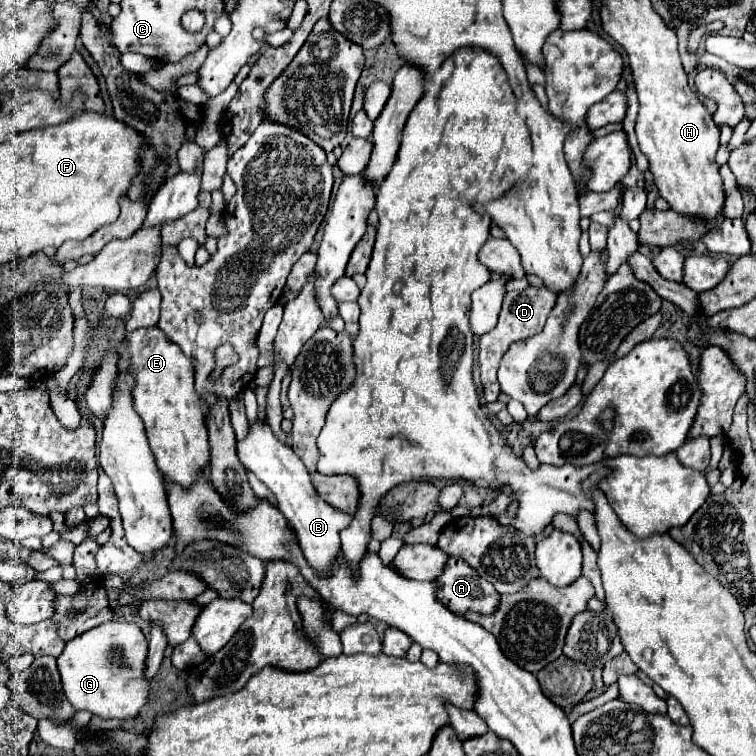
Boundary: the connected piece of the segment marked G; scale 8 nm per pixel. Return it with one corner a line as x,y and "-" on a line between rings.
105,622
69,640
57,658
61,684
75,710
87,710
105,720
135,718
149,702
151,682
145,676
147,640
135,622

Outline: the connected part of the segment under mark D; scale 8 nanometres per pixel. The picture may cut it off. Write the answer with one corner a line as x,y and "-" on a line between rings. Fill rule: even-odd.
529,286
521,292
507,292
505,294
497,326
491,332
483,334
481,340
479,340
479,372
481,372
481,386
483,386
485,402
495,402
497,396
499,396
497,366
499,366
501,356
509,348
509,344
515,342
515,340
523,340
523,338
529,338
529,336
537,334
545,326
545,320
547,320
551,308
555,306
555,300
557,300
557,296
551,290
535,288
535,286

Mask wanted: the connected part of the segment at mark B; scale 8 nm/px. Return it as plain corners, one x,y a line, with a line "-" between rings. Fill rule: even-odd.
255,424
249,428
249,436
237,444
237,456
241,464
251,470
275,496
277,508
285,514
285,518
291,522
291,526
297,532
301,550
307,558
307,562
321,574
329,576
331,566
335,562
335,556
339,554
339,532
351,524
353,516
333,510
321,496
315,492
309,472
305,470
305,464
293,454
291,446
281,444
269,424

